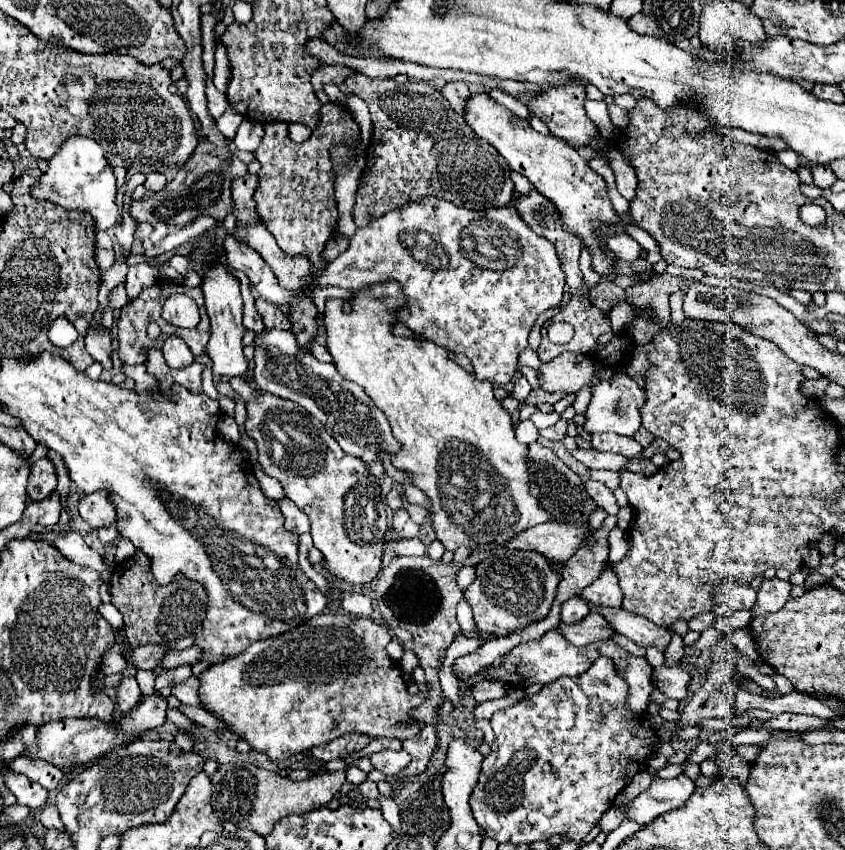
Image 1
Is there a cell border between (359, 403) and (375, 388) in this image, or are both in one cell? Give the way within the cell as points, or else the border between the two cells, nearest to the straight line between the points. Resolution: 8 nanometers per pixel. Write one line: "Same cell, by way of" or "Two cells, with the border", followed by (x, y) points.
Two cells, with the border (333, 363), (344, 378), (362, 387), (364, 392), (374, 401), (374, 404), (383, 412), (385, 419), (388, 419), (392, 434), (398, 442)

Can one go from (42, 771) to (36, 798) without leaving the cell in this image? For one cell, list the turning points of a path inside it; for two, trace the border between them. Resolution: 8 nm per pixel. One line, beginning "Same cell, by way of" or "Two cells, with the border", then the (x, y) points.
Two cells, with the border (7, 763), (7, 767), (12, 772), (23, 774), (30, 780), (39, 782), (46, 790), (53, 794)

